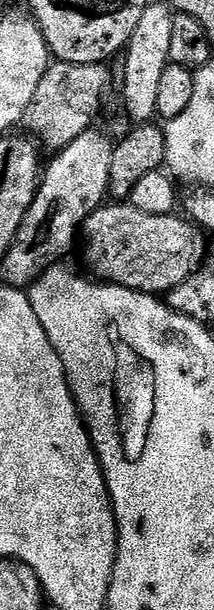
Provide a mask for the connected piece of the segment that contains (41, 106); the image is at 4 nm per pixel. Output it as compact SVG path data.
M53 61L34 92L34 100L30 100L26 108L22 119L23 129L34 136L45 151L59 152L74 144L78 136L93 129L95 122L92 121L100 114L100 105L108 90L108 68L99 62L70 64Z

